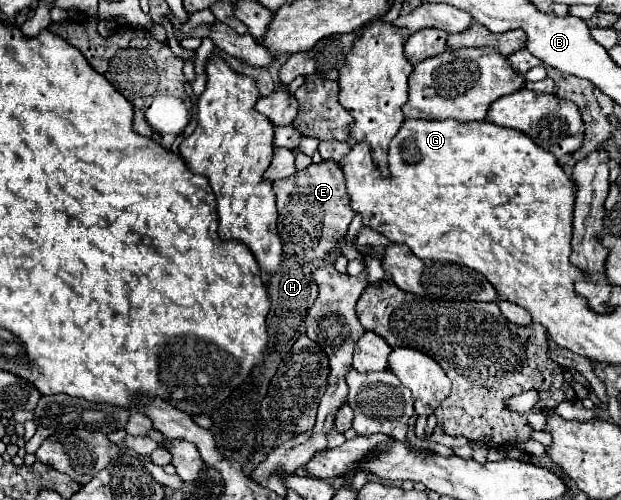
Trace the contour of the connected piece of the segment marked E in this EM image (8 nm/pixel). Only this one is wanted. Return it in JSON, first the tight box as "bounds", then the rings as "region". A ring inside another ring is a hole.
{"bounds":[274,160,354,260],"region":[[[322,160],[310,164],[304,170],[298,170],[294,176],[276,180],[274,192],[278,198],[278,232],[284,242],[286,252],[294,252],[300,258],[316,260],[324,258],[330,250],[336,248],[348,232],[348,226],[354,218],[350,208],[350,196],[346,192],[344,172],[332,160]]]}

